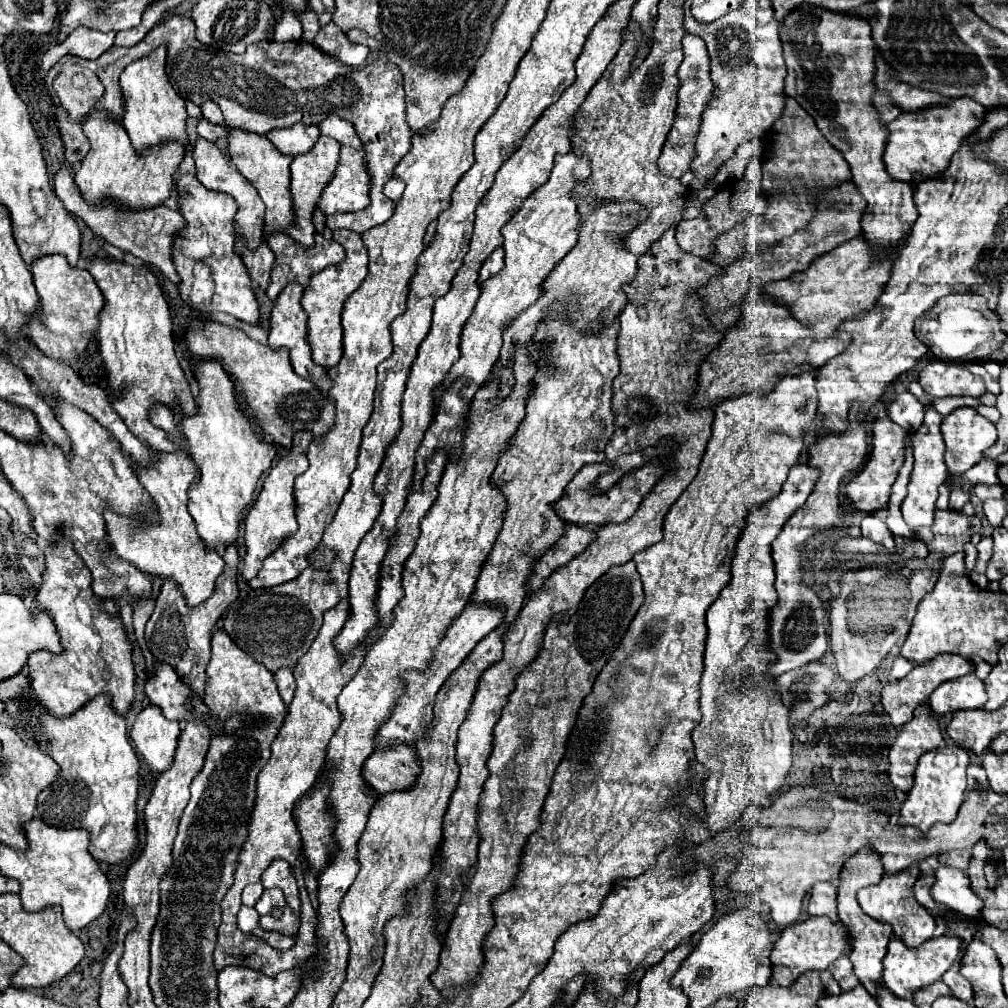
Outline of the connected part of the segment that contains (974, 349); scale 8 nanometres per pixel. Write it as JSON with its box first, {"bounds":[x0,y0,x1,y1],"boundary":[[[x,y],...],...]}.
{"bounds":[917,295,1007,361],"boundary":[[[947,295],[933,309],[929,309],[917,325],[917,337],[923,341],[935,357],[951,361],[973,361],[999,351],[1007,333],[1001,329],[1001,315],[987,307],[987,299],[981,295]]]}

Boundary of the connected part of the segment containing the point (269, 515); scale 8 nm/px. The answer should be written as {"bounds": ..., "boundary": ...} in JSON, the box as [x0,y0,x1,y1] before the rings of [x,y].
{"bounds":[243,431,313,581],"boundary":[[[297,431],[293,437],[293,449],[289,451],[287,457],[283,457],[275,467],[271,467],[263,489],[255,501],[255,505],[249,509],[247,517],[245,517],[245,545],[247,545],[247,553],[243,557],[243,577],[249,581],[257,575],[257,571],[261,569],[263,557],[269,557],[273,551],[277,551],[281,547],[281,543],[287,539],[287,535],[297,531],[297,519],[295,519],[295,495],[293,495],[293,483],[295,477],[301,475],[303,471],[307,471],[309,461],[307,461],[307,447],[313,441],[313,433],[311,431]]]}

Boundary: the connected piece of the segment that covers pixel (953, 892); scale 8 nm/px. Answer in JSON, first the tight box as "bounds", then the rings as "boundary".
{"bounds":[931,865,983,917],"boundary":[[[939,865],[935,871],[935,883],[931,885],[931,897],[933,901],[961,913],[967,917],[979,917],[979,909],[983,907],[983,901],[971,893],[967,875],[955,867]]]}

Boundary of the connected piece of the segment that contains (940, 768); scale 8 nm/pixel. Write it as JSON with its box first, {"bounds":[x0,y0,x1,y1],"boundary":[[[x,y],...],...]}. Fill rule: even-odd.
{"bounds":[899,745,969,833],"boundary":[[[945,745],[935,753],[925,753],[915,769],[915,785],[899,811],[899,825],[913,825],[923,833],[931,829],[933,823],[951,823],[965,799],[967,791],[967,769],[969,753],[959,745]]]}

